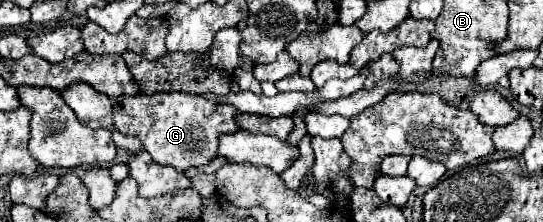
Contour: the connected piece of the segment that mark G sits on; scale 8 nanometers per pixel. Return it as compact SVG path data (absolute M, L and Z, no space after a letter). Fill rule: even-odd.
M168 92L168 94L138 94L138 96L122 96L122 98L114 98L114 122L116 128L126 134L126 136L136 136L142 144L144 150L150 152L152 160L156 164L164 164L164 166L174 166L176 170L186 170L190 166L204 166L206 162L210 162L212 158L216 158L216 148L218 148L218 136L222 132L232 134L234 130L238 130L236 122L234 122L234 106L230 104L216 104L210 102L202 96L192 96L192 94L184 94L184 92Z

